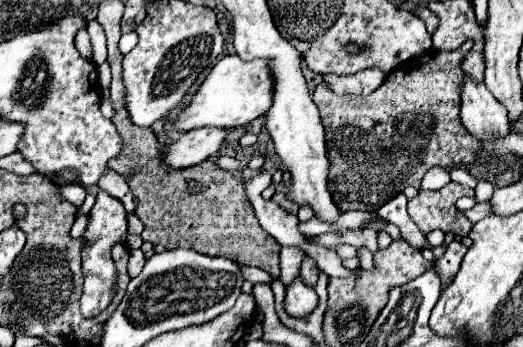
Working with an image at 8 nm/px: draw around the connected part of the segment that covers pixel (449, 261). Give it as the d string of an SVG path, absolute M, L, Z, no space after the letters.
M452 240L448 244L444 256L438 258L438 260L434 260L434 270L438 270L438 278L442 282L442 288L446 288L452 282L452 278L456 276L456 272L460 268L460 262L462 262L462 258L466 254L466 250L468 248L462 242Z

